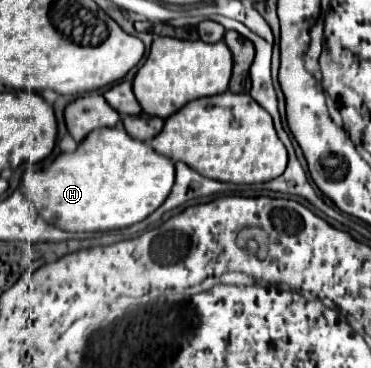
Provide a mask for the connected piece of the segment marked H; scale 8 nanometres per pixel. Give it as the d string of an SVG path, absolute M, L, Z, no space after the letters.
M121 124L113 128L97 128L77 146L75 152L59 154L47 168L37 170L27 184L29 200L35 204L39 216L57 228L69 232L107 232L127 228L145 220L169 196L175 182L175 166L169 158L157 154L149 144L131 140Z

